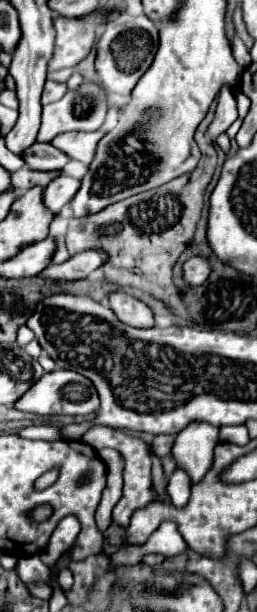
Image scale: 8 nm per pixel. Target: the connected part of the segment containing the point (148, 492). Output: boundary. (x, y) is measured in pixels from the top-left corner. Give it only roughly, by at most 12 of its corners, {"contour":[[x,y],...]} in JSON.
{"contour":[[109,427],[83,441],[121,453],[123,497],[113,521],[129,525],[133,509],[157,501],[149,445]]}

